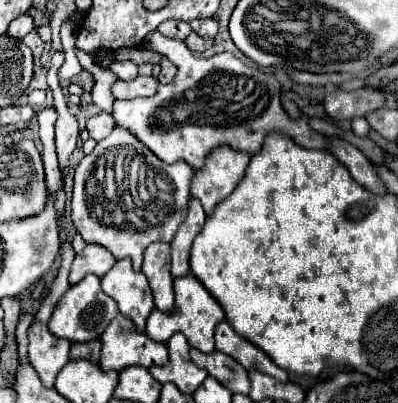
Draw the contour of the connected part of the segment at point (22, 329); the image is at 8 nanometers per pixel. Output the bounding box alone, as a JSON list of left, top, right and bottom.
[16,314,32,363]

